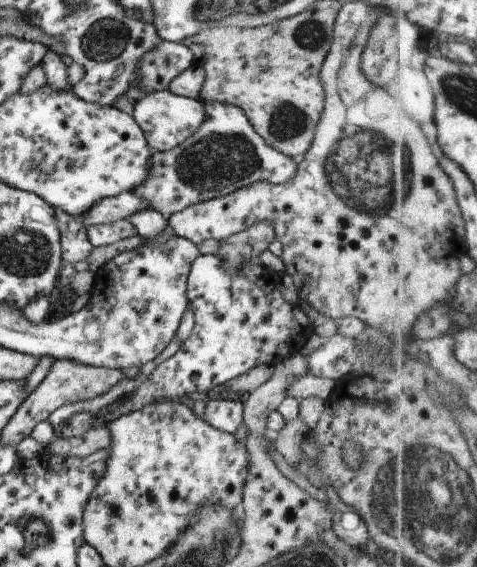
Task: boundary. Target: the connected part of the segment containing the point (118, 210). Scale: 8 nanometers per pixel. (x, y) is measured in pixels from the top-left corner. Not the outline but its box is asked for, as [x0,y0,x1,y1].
[79,192,148,227]

